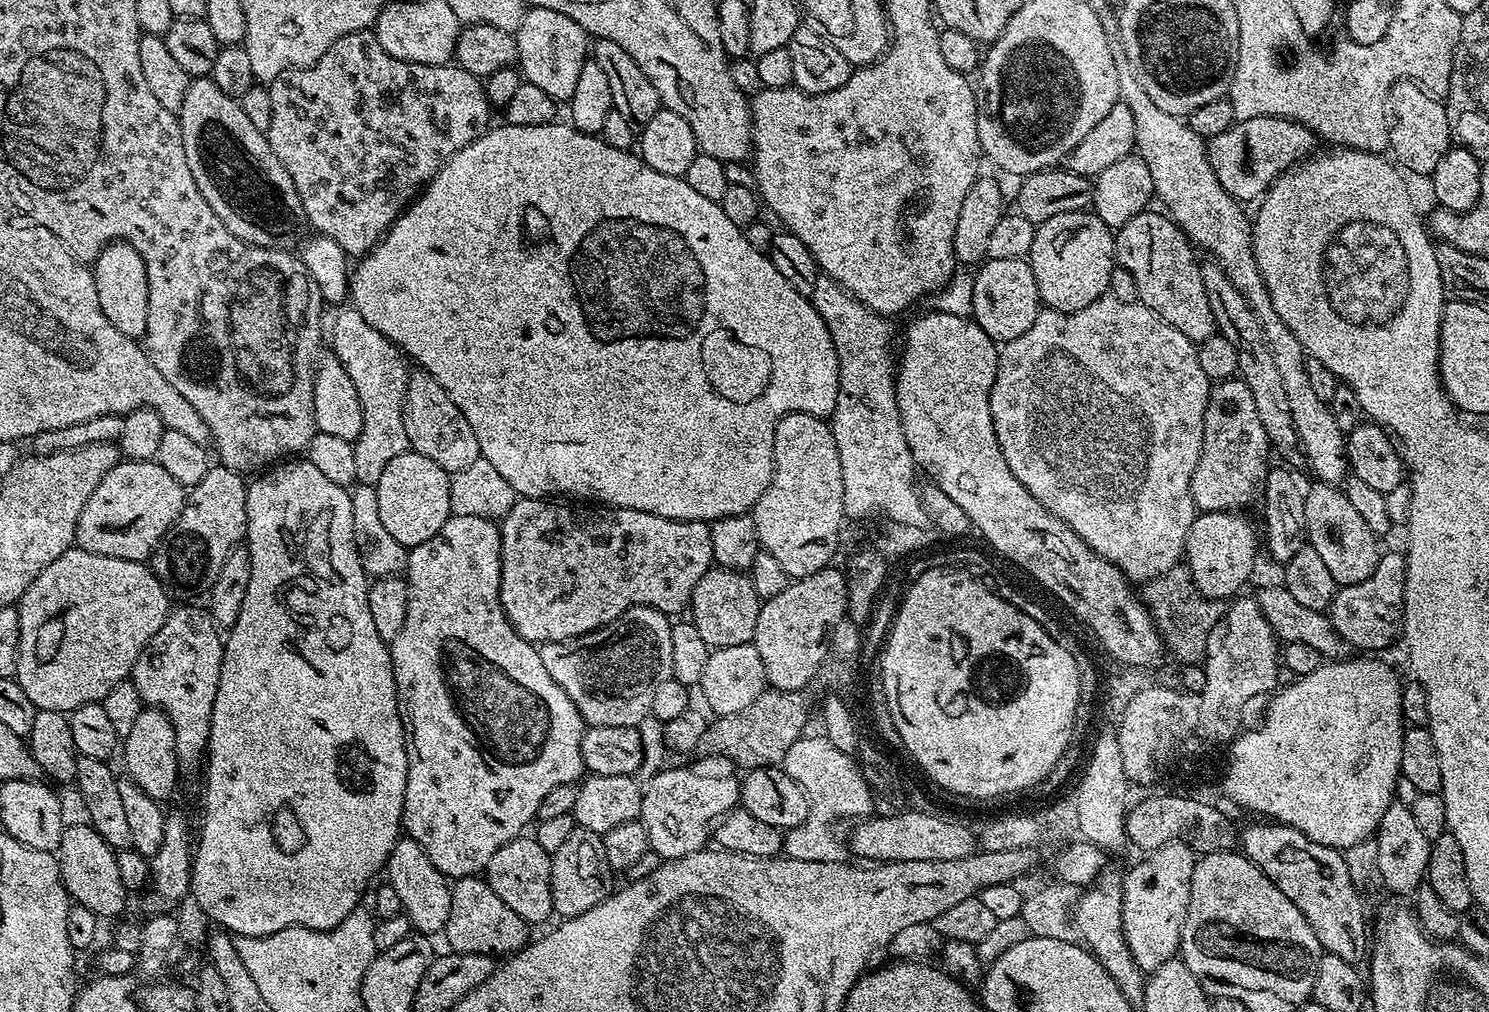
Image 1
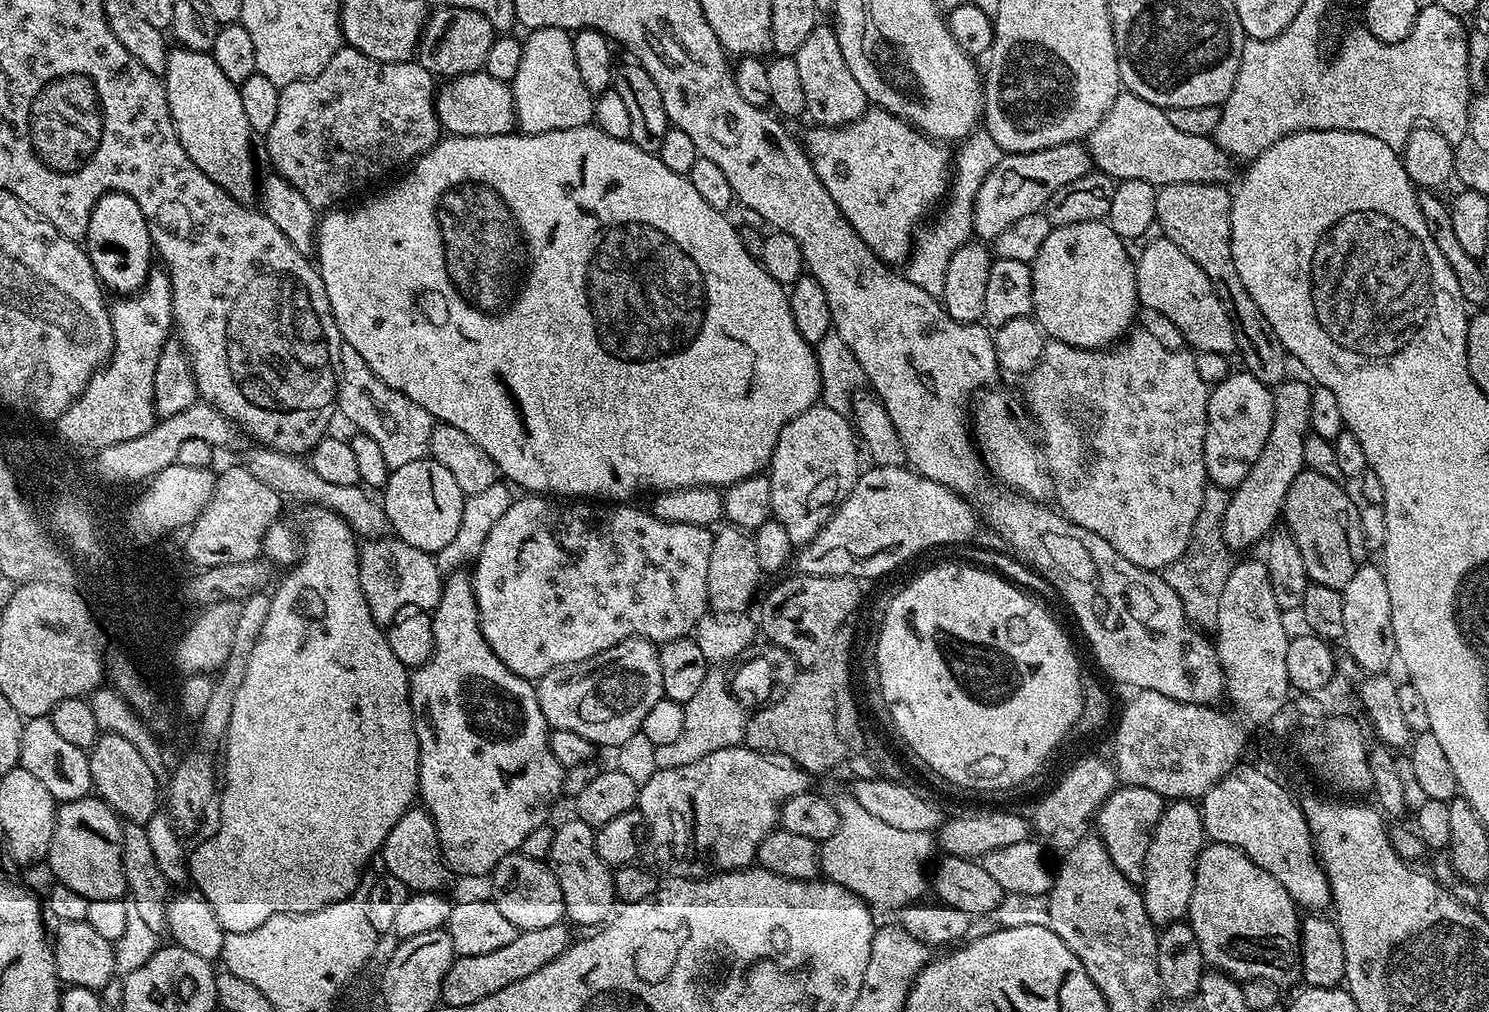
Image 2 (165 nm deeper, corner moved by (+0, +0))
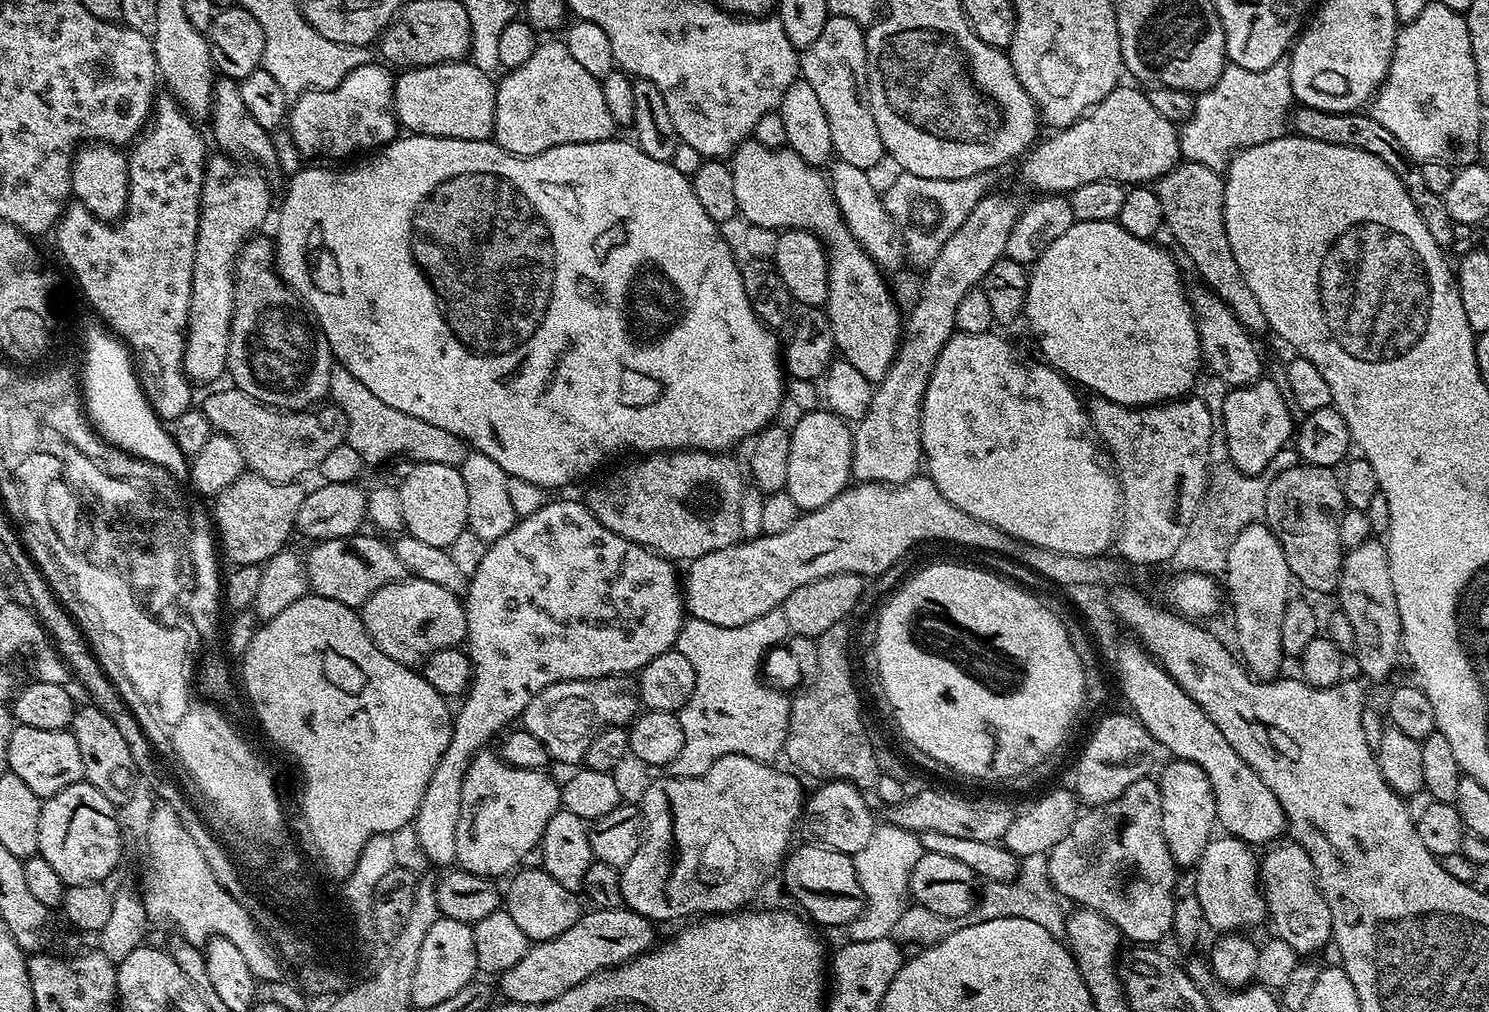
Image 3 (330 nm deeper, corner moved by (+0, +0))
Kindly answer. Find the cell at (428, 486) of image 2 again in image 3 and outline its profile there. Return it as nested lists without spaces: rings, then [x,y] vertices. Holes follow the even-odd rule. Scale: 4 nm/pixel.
[[[421,464],[411,465],[412,469],[404,476],[404,481],[398,484],[402,498],[402,518],[407,535],[427,542],[429,546],[451,549],[454,538],[468,528],[468,495],[466,482],[462,482],[459,467],[450,464]]]

